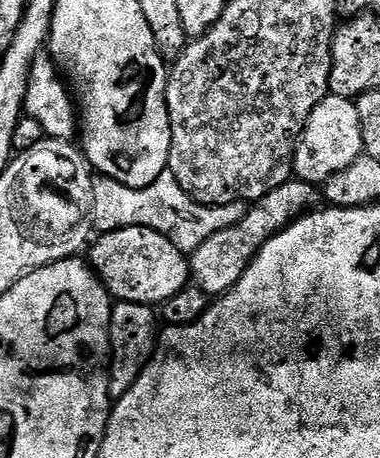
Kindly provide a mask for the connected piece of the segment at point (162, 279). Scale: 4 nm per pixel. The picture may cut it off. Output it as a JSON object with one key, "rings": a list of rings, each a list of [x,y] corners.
{"rings":[[[131,226],[98,235],[88,252],[88,263],[117,302],[164,306],[191,284],[189,256],[171,238],[150,228]]]}

